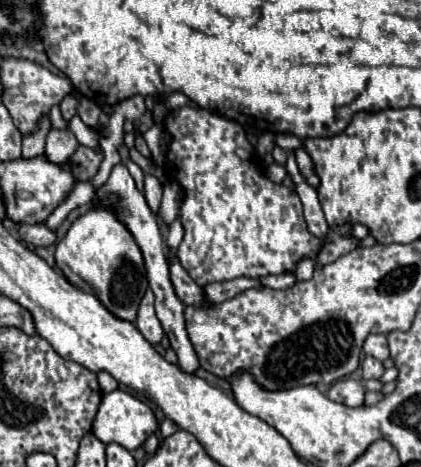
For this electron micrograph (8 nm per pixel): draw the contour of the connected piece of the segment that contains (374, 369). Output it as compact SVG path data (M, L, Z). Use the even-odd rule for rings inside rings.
M367 356L363 360L363 380L369 380L369 378L381 378L385 368L383 368L383 362L381 360L375 360L373 356Z

